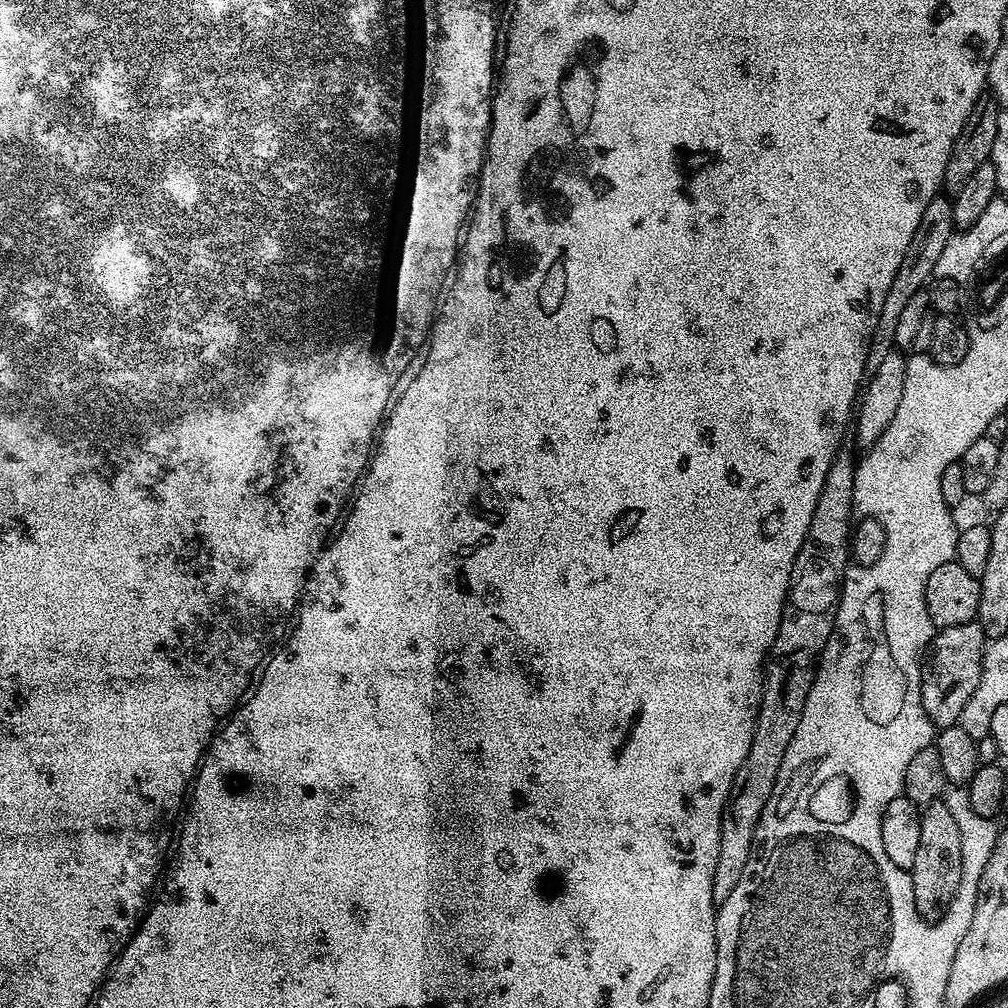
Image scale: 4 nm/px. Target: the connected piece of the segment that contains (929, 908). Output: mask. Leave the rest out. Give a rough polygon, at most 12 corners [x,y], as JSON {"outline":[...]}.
{"outline":[[944,802],[921,811],[910,869],[916,909],[948,911],[965,856]]}

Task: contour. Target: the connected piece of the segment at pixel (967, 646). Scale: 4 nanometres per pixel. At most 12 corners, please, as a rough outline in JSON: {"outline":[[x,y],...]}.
{"outline":[[976,622],[933,635],[920,682],[933,725],[951,728],[978,686]]}

